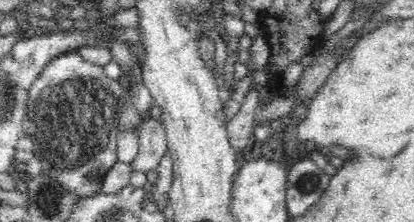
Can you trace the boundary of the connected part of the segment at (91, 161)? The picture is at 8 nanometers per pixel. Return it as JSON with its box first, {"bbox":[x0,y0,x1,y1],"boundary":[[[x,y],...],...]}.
{"bbox":[23,51,126,203],"boundary":[[[68,51],[46,64],[42,73],[32,82],[27,94],[27,107],[31,119],[29,133],[34,143],[35,157],[23,165],[23,170],[32,177],[37,177],[42,172],[56,177],[70,192],[77,194],[77,203],[82,198],[96,197],[98,193],[102,193],[103,177],[118,161],[117,128],[120,115],[126,107],[124,88],[103,72],[103,66],[86,60],[77,51]]]}

